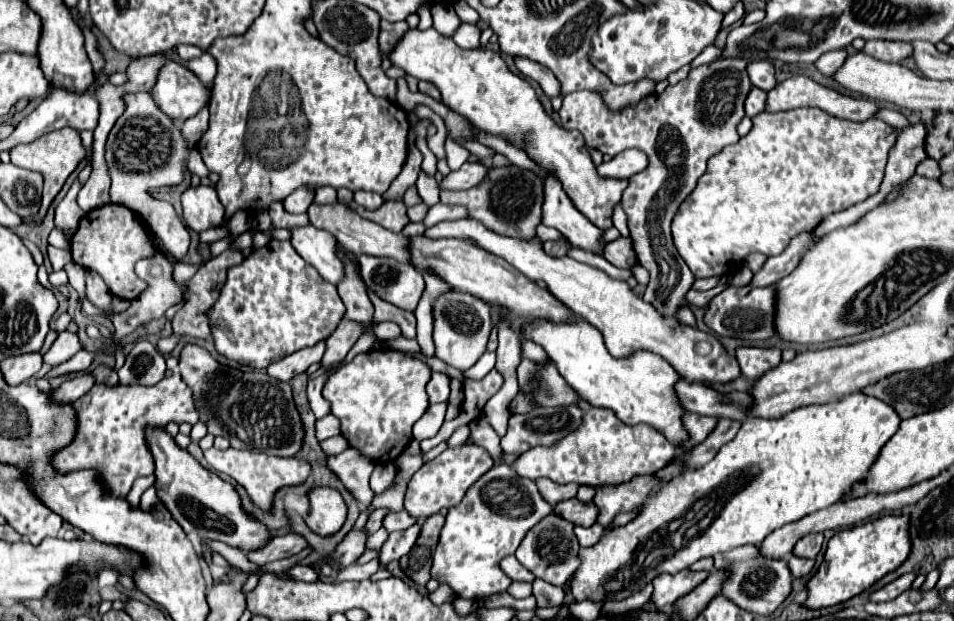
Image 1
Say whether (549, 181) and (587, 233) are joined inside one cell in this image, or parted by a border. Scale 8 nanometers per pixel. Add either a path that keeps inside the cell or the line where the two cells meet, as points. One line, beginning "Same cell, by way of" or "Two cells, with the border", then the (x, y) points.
Same cell, by way of (557, 213), (581, 226)

